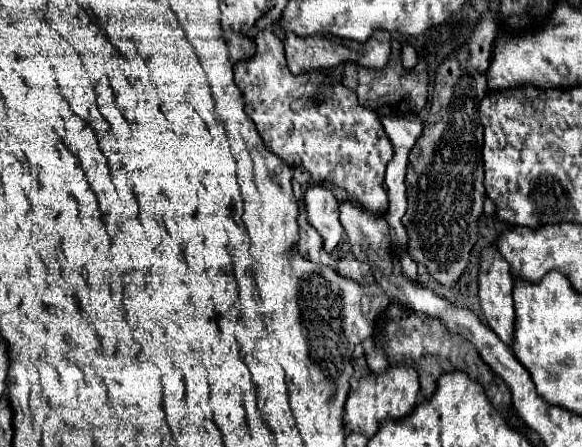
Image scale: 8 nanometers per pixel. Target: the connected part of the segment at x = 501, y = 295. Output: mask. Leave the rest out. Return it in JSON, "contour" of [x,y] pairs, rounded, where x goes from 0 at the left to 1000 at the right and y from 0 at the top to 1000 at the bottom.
{"contour":[[[837,550],[826,568],[823,600],[823,671],[840,734],[871,770],[881,770],[885,734],[885,676],[881,622],[871,582],[851,550]]]}

